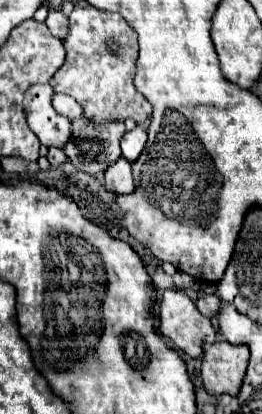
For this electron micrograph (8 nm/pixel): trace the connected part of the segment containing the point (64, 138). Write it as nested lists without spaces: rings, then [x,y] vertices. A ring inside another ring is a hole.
[[[32,85],[24,95],[24,113],[28,127],[46,147],[64,147],[72,135],[70,119],[56,113],[52,107],[52,87]]]

